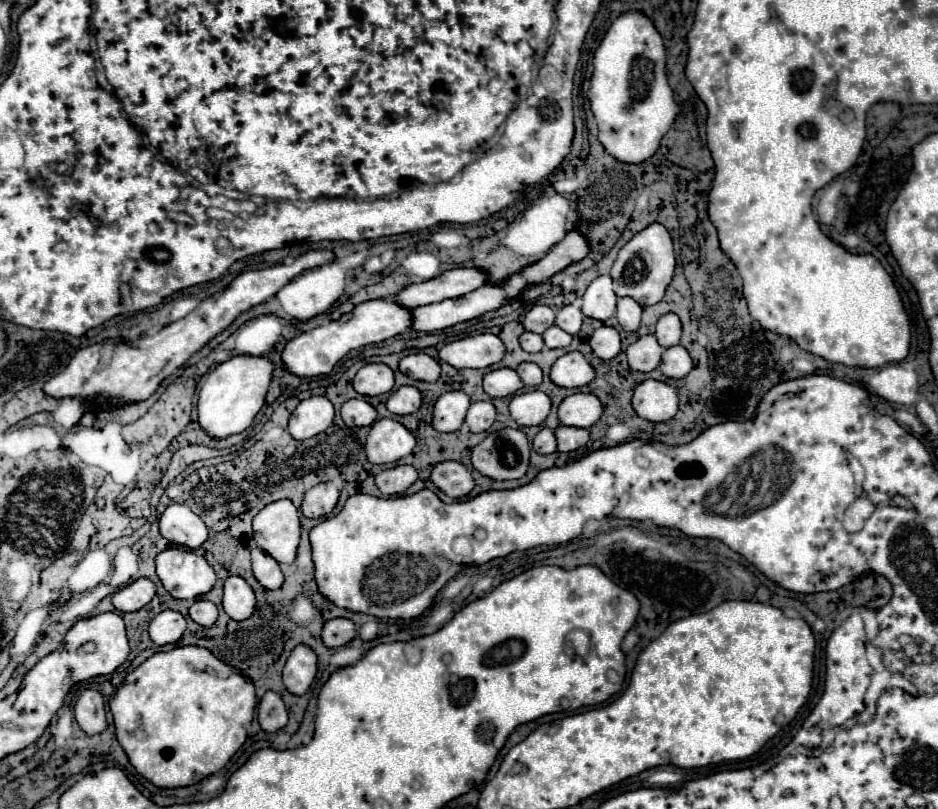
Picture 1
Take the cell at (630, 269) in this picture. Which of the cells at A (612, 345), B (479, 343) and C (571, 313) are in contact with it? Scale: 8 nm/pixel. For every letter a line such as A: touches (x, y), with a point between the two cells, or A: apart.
A: apart
B: apart
C: apart

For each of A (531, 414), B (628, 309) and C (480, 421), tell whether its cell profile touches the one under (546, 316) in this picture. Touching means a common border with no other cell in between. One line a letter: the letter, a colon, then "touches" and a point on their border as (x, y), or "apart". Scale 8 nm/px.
A: apart
B: apart
C: apart

